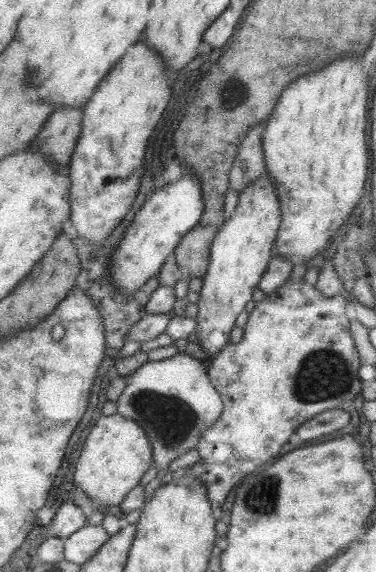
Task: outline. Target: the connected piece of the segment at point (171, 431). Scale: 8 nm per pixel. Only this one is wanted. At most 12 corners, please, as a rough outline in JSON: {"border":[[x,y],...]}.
{"border":[[183,352],[127,377],[118,413],[165,470],[224,412],[209,367]]}

